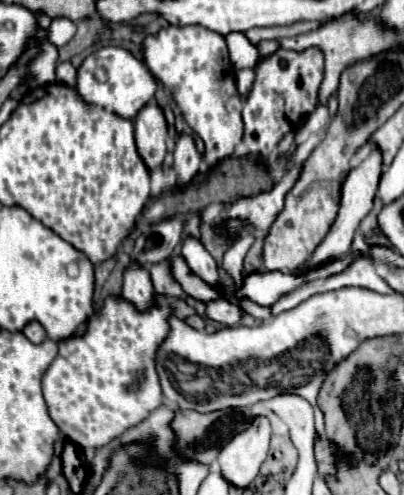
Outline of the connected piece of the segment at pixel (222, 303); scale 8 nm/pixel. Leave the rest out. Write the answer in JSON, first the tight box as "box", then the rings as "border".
{"box":[206,299,246,325],"border":[[[216,299],[216,301],[210,301],[208,307],[206,307],[206,315],[222,325],[238,325],[240,319],[246,315],[246,311],[240,307],[240,305],[234,305],[230,303],[228,299]]]}

